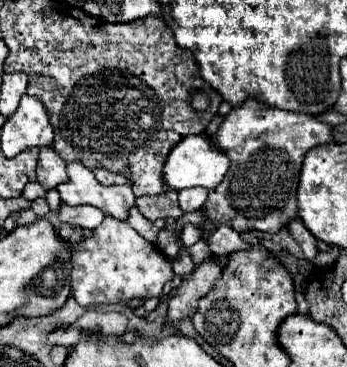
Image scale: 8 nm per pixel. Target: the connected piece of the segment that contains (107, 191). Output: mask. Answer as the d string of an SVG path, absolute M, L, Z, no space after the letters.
M80 161L68 163L68 181L56 189L66 205L94 205L116 219L126 219L136 197L130 185L102 185L90 167Z

